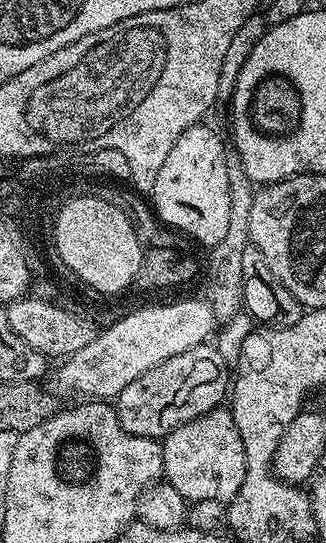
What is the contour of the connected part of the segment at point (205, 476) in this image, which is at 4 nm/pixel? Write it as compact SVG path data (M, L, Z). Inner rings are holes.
M219 406L208 410L200 418L192 418L192 422L184 422L176 426L167 436L161 437L162 475L165 483L172 485L187 502L220 502L229 505L232 498L240 490L240 482L244 482L246 473L246 455L244 442L240 438L240 430L236 430L236 422L229 407Z

